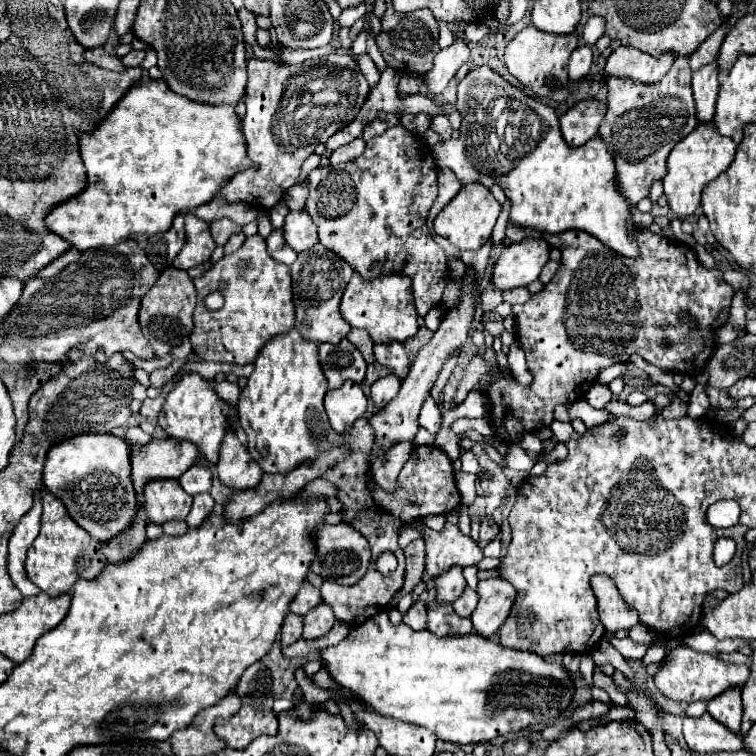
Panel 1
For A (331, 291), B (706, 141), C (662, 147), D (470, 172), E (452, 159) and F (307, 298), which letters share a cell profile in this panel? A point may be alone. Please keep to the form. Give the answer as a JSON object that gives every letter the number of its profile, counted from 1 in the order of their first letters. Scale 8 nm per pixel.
{"A":1,"B":2,"C":3,"D":4,"E":4,"F":1}

